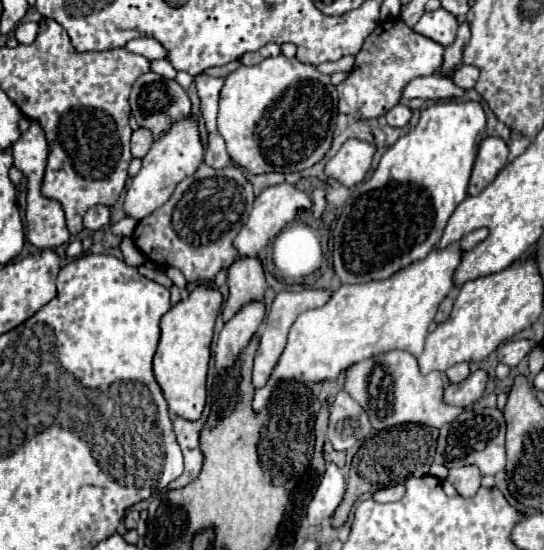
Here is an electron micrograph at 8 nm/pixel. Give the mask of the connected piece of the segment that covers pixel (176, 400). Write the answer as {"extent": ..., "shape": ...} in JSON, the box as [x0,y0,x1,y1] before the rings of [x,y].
{"extent":[154,285,222,419],"shape":[[[198,285],[186,299],[172,305],[160,319],[160,343],[154,355],[154,375],[168,407],[184,419],[198,419],[206,403],[206,371],[210,361],[210,343],[214,323],[222,307],[222,293],[210,285]]]}

